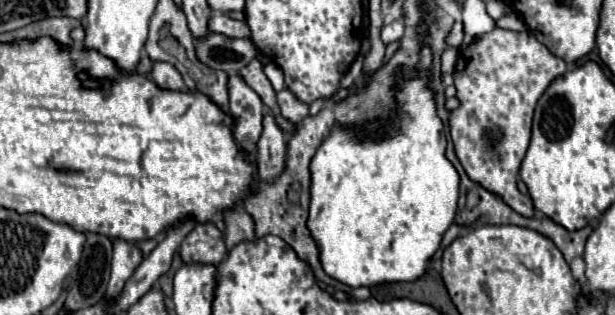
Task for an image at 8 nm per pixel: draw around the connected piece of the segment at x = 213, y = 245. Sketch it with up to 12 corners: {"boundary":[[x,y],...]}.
{"boundary":[[197,223],[181,243],[183,263],[221,263],[223,233]]}

